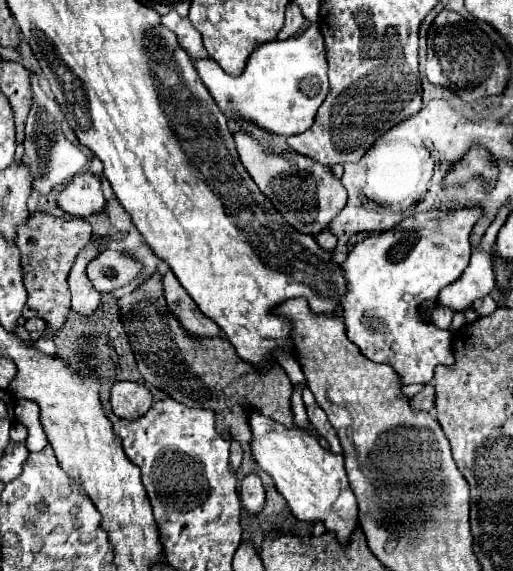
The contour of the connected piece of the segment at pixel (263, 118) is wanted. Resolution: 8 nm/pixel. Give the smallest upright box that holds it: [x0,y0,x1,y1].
[194,23,330,137]

